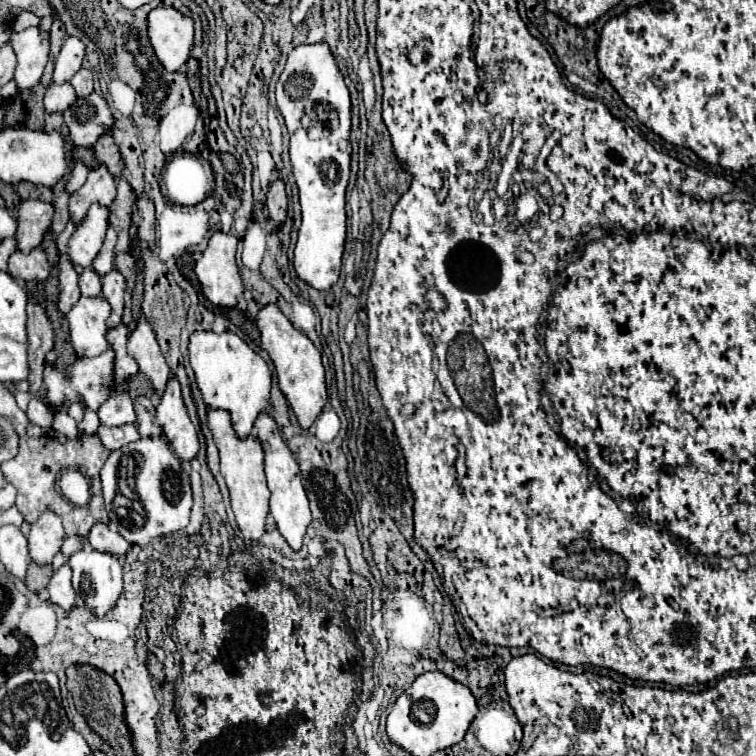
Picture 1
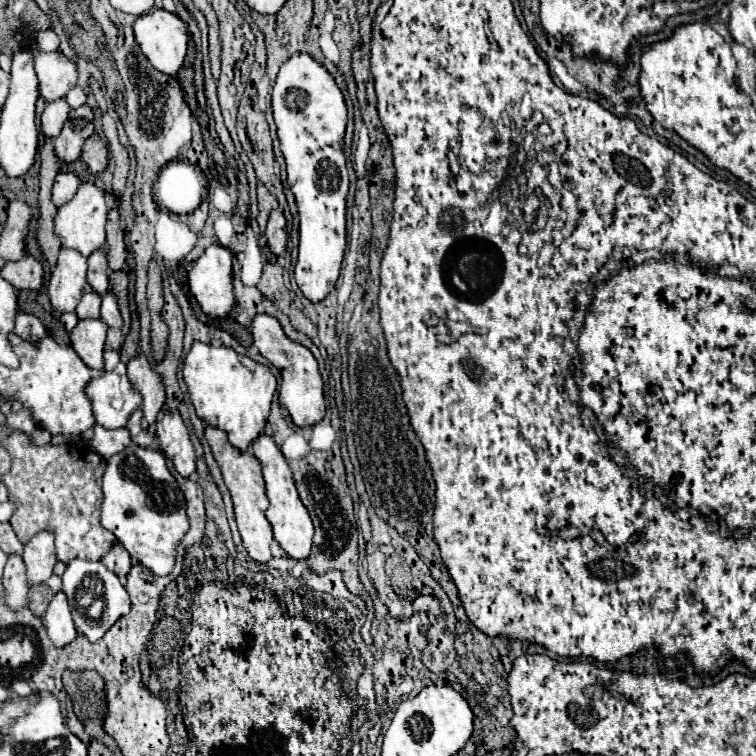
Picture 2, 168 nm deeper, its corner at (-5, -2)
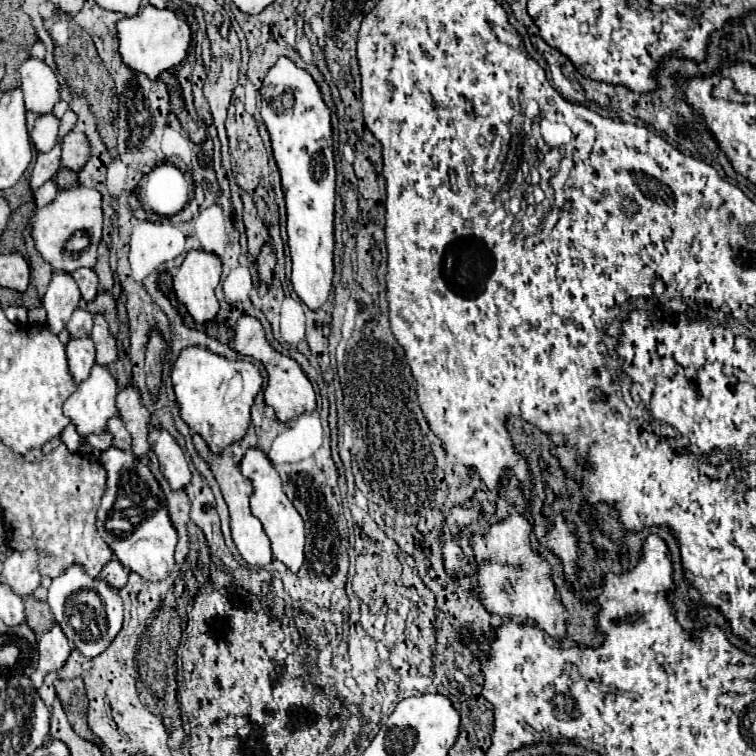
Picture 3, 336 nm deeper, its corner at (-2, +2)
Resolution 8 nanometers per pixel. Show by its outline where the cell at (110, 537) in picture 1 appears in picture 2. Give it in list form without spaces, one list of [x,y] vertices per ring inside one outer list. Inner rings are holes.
[[[115,542],[101,560],[103,560],[103,564],[107,564],[107,568],[111,568],[119,578],[125,578],[125,576],[129,574],[131,556],[129,556],[129,552],[123,548],[123,544]]]

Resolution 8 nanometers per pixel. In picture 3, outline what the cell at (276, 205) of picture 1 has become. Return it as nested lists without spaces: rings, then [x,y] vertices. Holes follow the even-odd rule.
[[[270,242],[258,254],[256,266],[258,266],[258,278],[260,278],[260,282],[264,282],[268,286],[270,280],[272,280],[272,270],[276,266],[276,254],[274,254],[274,248],[272,248]]]

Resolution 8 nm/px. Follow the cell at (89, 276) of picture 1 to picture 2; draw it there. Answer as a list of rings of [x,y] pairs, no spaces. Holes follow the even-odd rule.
[[[91,290],[83,294],[75,312],[79,318],[99,318],[99,308],[101,308],[101,296]]]

